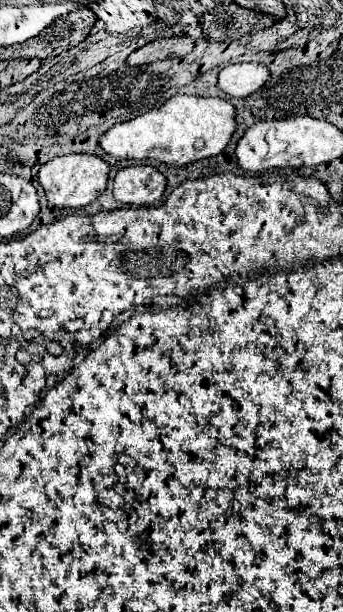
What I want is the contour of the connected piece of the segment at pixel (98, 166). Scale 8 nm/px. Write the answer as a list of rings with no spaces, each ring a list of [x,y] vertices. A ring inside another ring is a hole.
[[[65,154],[45,162],[39,170],[39,182],[51,204],[59,208],[81,208],[93,202],[107,186],[109,164],[95,154]]]

